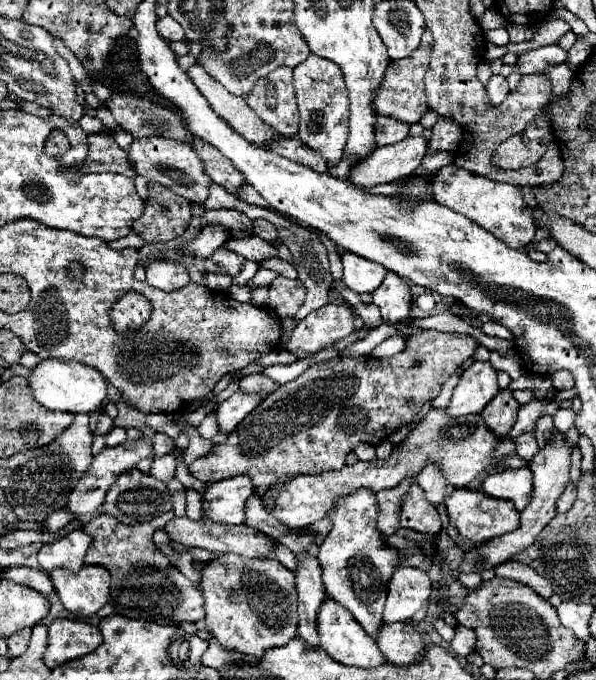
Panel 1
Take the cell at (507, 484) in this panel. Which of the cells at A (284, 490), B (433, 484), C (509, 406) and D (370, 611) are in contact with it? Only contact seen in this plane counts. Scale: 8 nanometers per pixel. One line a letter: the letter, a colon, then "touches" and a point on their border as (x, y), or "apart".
A: touches (516, 467)
B: apart
C: apart
D: apart

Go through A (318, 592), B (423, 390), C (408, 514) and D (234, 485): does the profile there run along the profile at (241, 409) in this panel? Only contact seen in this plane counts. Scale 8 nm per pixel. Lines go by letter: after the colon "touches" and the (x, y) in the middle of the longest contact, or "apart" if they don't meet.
A: apart
B: touches (247, 415)
C: apart
D: apart

